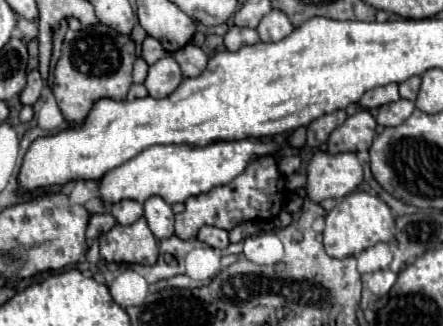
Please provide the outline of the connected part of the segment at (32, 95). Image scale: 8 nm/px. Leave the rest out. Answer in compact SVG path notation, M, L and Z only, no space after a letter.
M31 70L31 72L27 74L27 86L25 86L25 90L21 92L21 96L19 96L21 104L35 104L37 98L41 96L43 86L45 86L45 82L43 82L39 70Z

